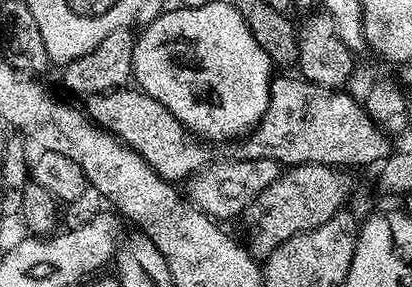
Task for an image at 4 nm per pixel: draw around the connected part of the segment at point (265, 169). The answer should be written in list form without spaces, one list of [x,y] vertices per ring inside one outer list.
[[[224,158],[220,164],[214,164],[212,163],[203,171],[196,172],[194,176],[190,177],[189,183],[186,185],[186,187],[188,186],[186,195],[194,207],[216,222],[231,220],[234,216],[241,215],[247,207],[250,209],[262,191],[281,173],[280,164],[269,158],[257,158],[256,160]]]

